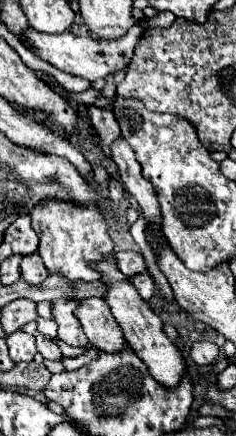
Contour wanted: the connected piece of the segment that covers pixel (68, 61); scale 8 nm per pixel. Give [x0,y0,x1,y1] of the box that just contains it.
[23,24,143,80]

